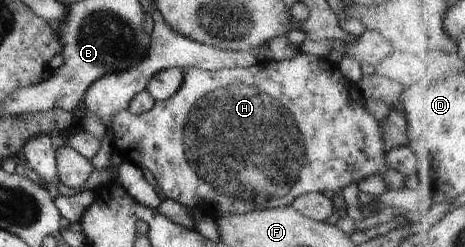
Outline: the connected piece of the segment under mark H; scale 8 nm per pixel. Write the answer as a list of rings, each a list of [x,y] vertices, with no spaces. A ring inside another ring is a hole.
[[[299,52],[290,60],[257,61],[248,68],[220,68],[214,71],[182,68],[182,82],[172,96],[155,102],[144,114],[134,116],[127,110],[120,110],[110,118],[111,151],[118,154],[122,161],[132,162],[140,168],[150,170],[162,198],[170,198],[184,207],[197,209],[214,219],[224,214],[246,214],[249,211],[288,206],[297,196],[304,193],[341,191],[344,186],[352,182],[358,183],[362,178],[368,178],[376,172],[385,177],[390,184],[396,184],[400,180],[395,179],[386,168],[385,152],[382,152],[382,128],[378,120],[366,112],[364,103],[365,98],[357,83],[346,80],[340,74],[337,63],[332,64],[329,60],[303,52]]]

